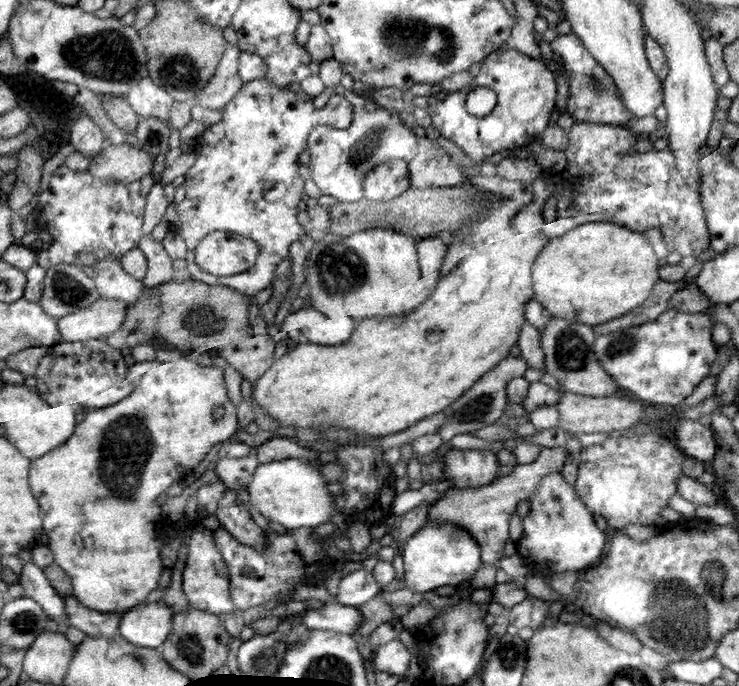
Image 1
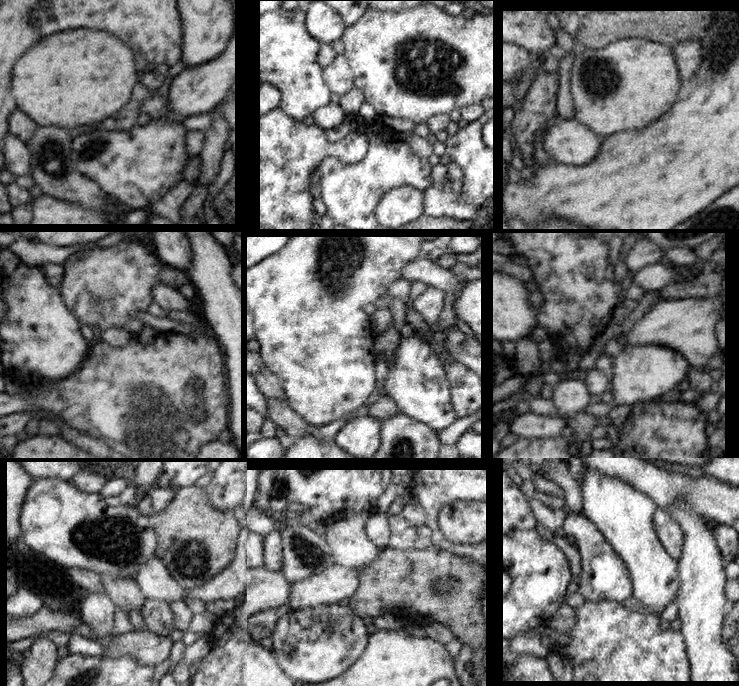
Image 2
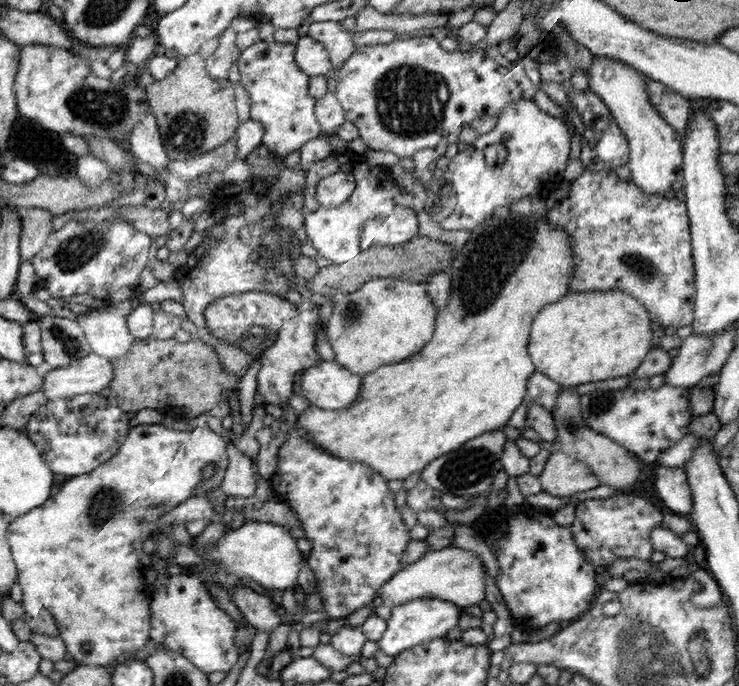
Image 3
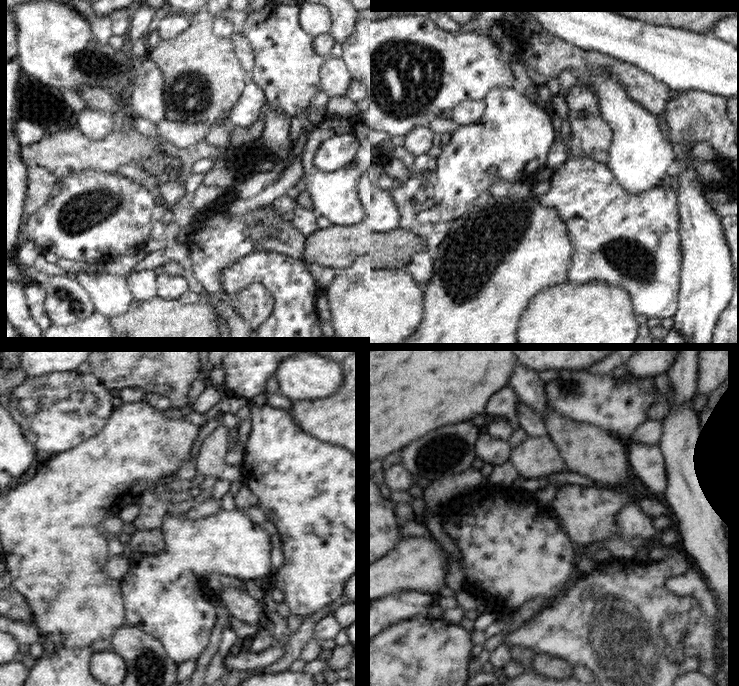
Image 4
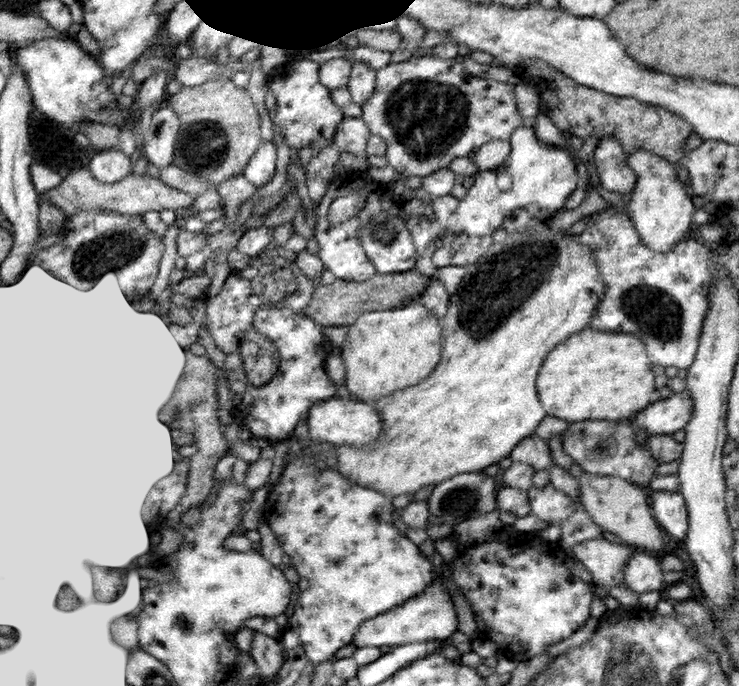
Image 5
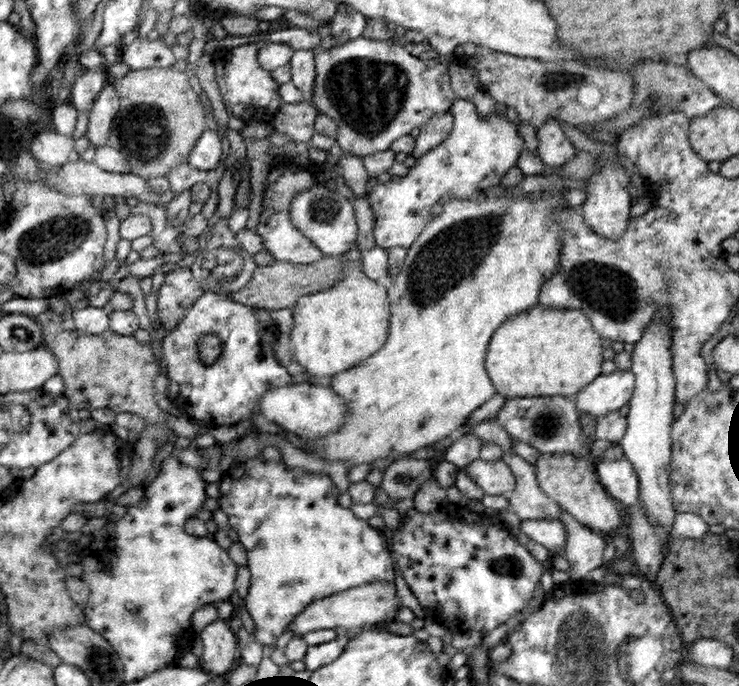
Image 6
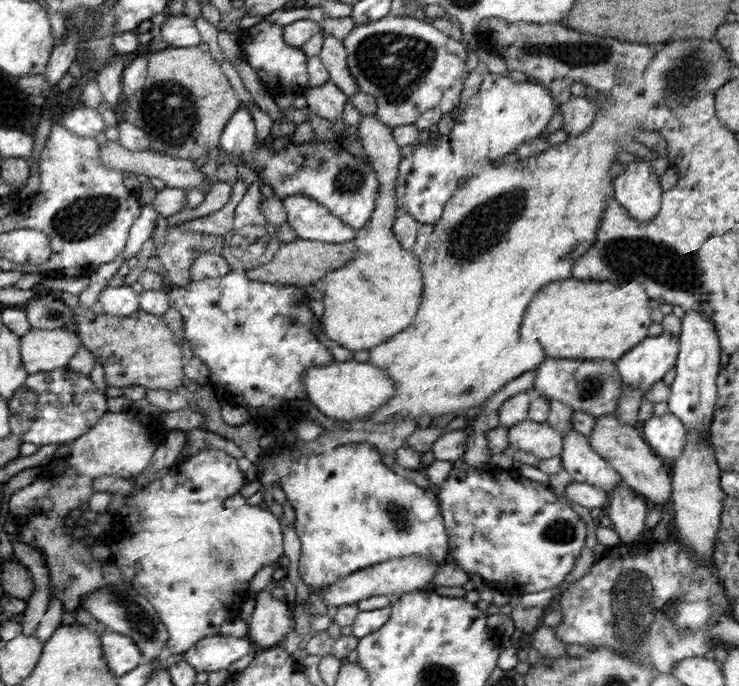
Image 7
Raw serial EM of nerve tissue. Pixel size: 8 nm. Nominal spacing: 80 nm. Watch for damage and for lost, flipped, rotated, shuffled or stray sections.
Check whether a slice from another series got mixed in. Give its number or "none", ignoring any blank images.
none

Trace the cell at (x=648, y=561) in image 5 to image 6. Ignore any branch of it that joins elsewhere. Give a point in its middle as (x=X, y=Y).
(x=584, y=549)

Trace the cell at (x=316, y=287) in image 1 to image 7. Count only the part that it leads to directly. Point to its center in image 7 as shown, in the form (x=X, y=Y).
(x=377, y=295)

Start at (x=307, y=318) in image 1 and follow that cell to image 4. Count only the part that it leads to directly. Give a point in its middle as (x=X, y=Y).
(x=305, y=375)

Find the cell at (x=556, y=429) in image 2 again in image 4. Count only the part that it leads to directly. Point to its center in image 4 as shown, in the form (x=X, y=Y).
(x=246, y=660)

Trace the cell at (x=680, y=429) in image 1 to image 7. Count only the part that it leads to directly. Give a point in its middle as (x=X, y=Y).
(x=665, y=435)

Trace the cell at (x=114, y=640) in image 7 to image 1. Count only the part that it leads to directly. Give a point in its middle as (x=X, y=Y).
(x=148, y=626)

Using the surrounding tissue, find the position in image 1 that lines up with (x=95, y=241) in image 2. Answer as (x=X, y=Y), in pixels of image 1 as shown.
(x=610, y=430)

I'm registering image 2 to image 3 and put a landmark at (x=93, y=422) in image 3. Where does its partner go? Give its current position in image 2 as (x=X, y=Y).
(x=331, y=630)

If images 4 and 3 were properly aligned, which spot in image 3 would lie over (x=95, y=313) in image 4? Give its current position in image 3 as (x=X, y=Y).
(x=89, y=352)

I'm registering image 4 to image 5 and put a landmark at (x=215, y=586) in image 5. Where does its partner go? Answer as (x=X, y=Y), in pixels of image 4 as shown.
(x=193, y=549)

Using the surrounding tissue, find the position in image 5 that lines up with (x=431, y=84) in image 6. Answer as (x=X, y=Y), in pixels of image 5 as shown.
(x=490, y=107)

